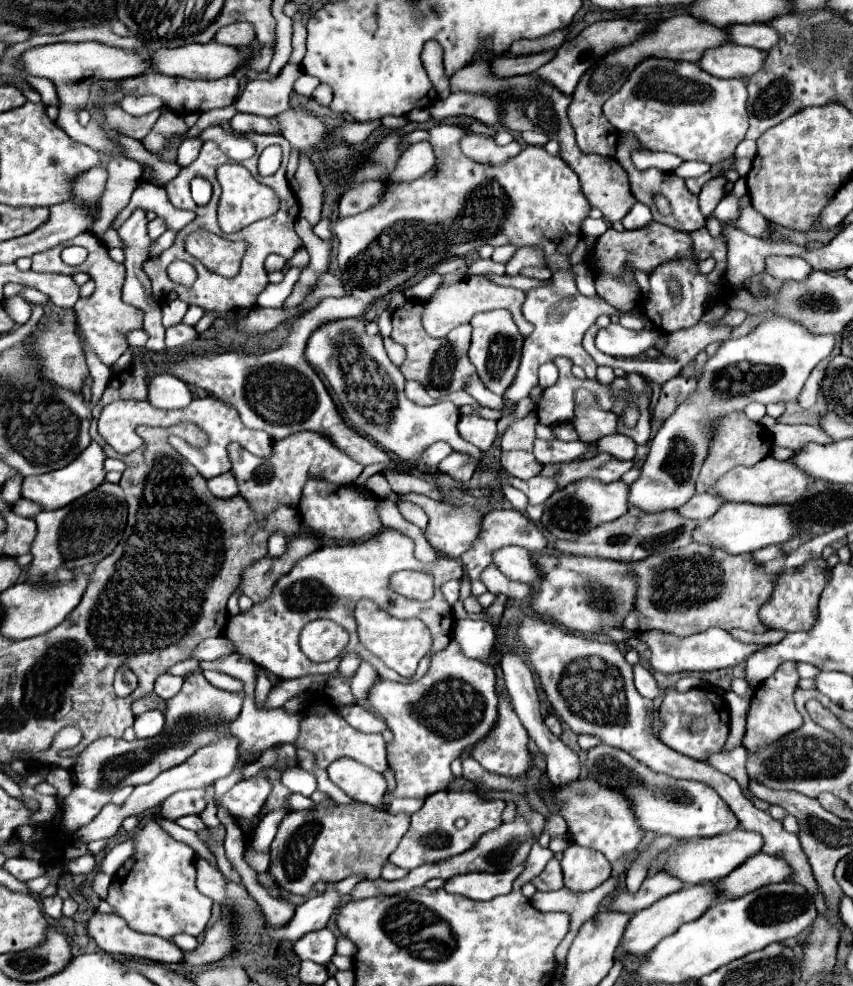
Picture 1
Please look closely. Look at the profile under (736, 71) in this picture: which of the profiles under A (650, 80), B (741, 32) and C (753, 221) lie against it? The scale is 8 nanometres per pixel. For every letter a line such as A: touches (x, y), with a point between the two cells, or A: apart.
A: touches (719, 77)
B: touches (748, 45)
C: apart

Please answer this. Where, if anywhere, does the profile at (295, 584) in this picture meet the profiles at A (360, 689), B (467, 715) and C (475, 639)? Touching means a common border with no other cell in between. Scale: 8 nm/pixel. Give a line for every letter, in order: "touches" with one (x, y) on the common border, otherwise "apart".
A: touches (373, 667)
B: touches (391, 680)
C: touches (452, 629)

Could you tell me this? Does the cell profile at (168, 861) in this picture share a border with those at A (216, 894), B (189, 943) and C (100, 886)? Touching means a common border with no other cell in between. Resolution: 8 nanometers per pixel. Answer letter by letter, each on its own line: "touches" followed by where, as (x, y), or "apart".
A: touches (196, 885)
B: touches (186, 934)
C: touches (109, 887)

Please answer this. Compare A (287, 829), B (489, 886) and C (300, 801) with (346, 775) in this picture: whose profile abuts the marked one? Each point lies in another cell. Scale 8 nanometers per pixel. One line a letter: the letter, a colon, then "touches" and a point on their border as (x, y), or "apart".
A: touches (365, 803)
B: apart
C: apart

